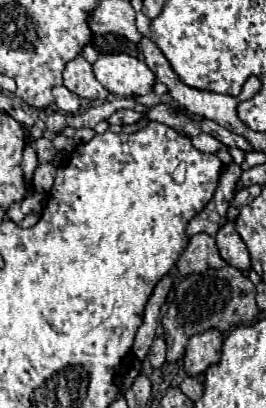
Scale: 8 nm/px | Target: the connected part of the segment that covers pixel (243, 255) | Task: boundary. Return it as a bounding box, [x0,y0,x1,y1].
[216,222,250,270]

